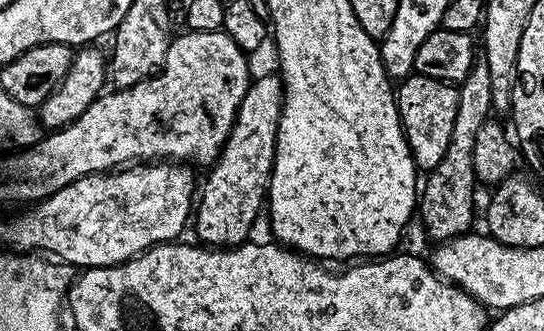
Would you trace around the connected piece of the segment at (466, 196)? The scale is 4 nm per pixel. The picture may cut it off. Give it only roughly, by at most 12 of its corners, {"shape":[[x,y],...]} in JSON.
{"shape":[[474,64],[443,159],[419,193],[434,242],[470,232],[475,135],[494,112]]}

